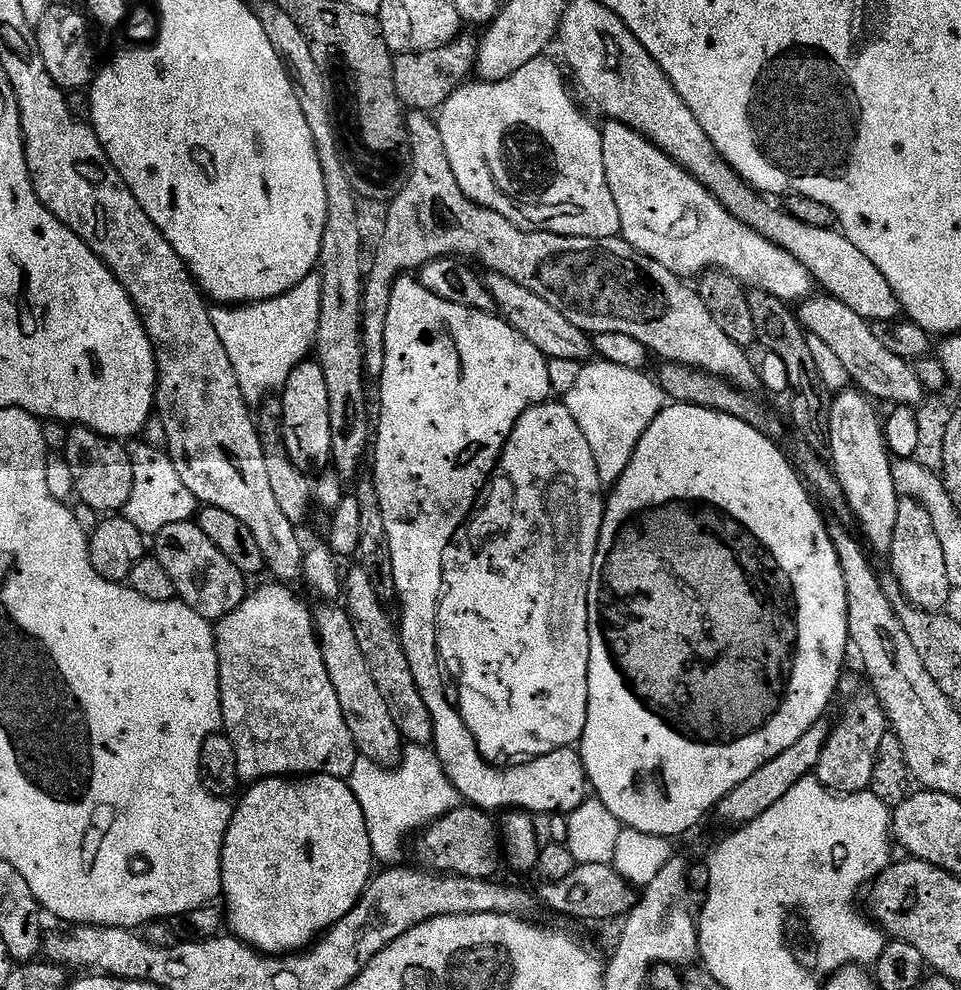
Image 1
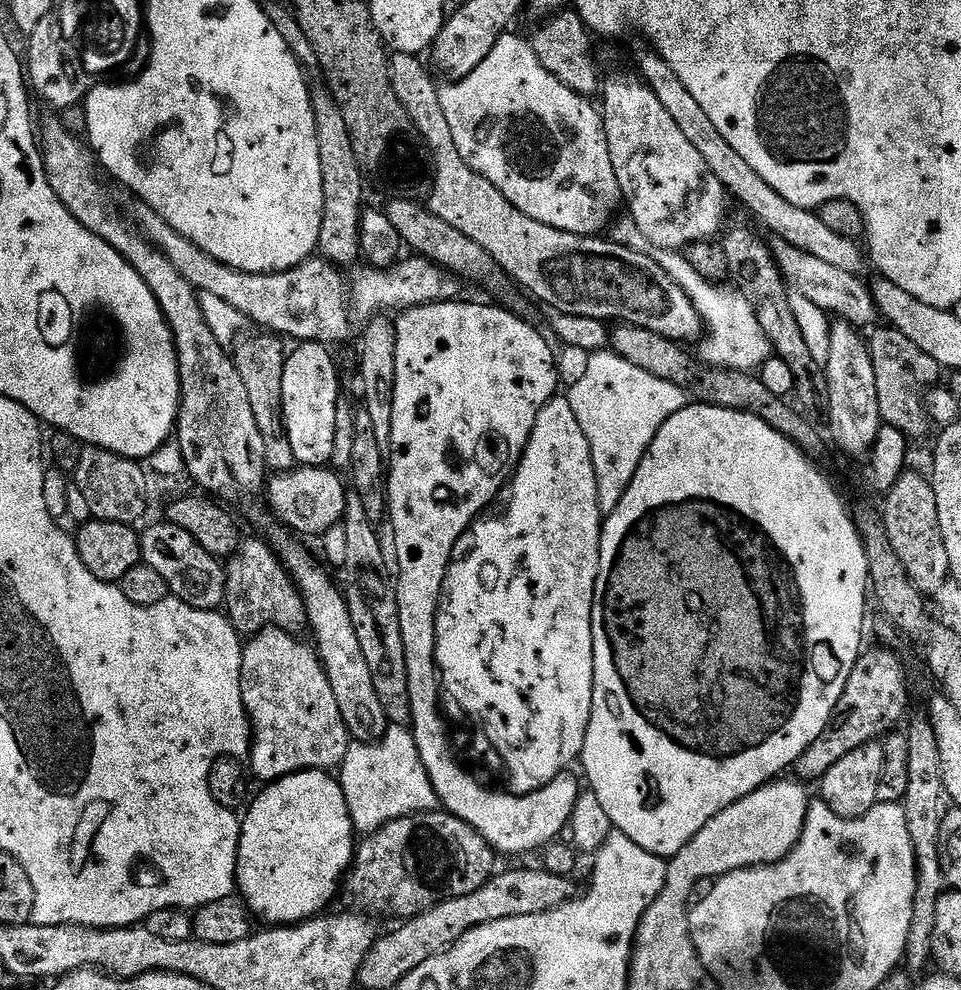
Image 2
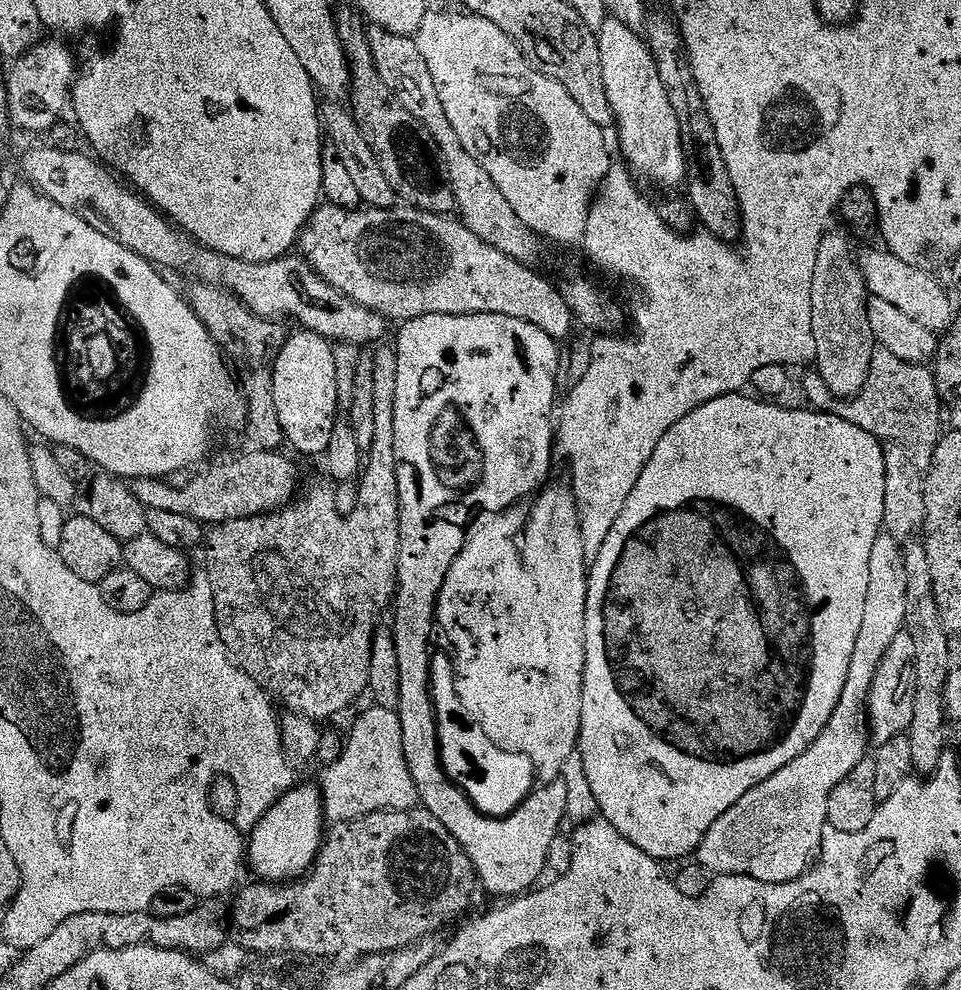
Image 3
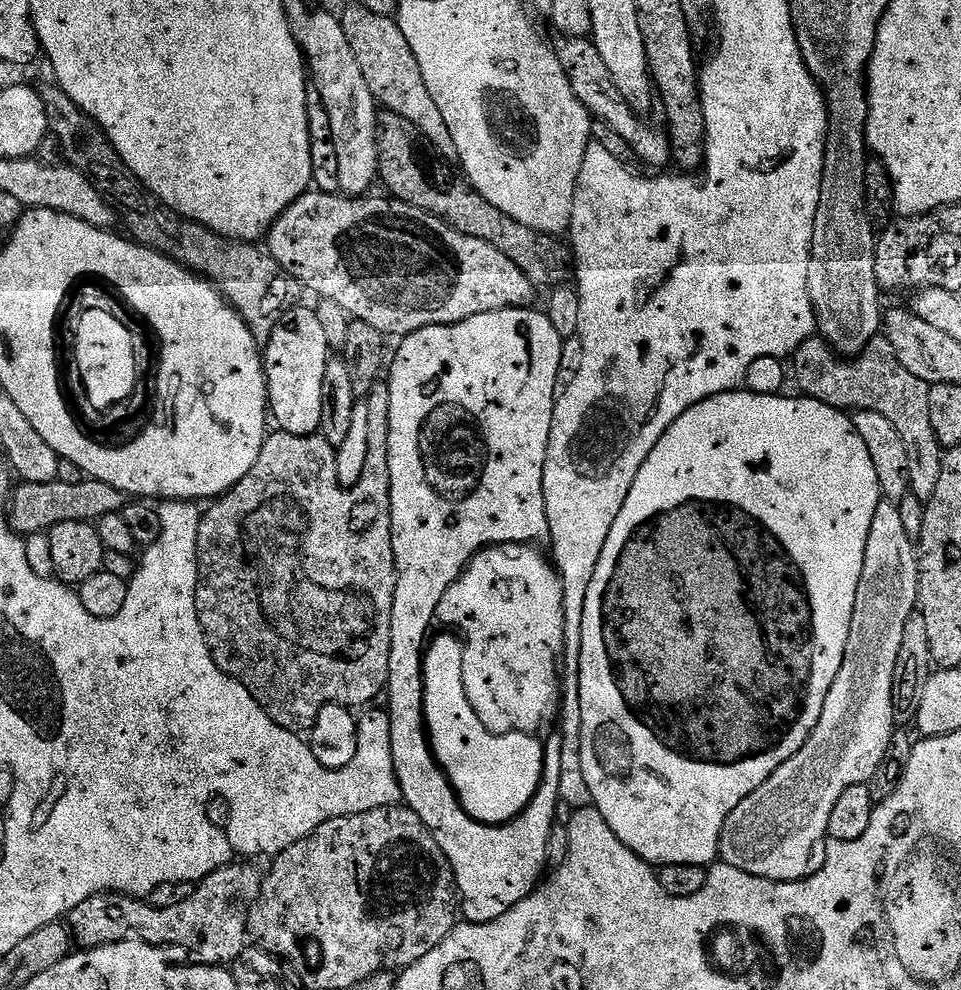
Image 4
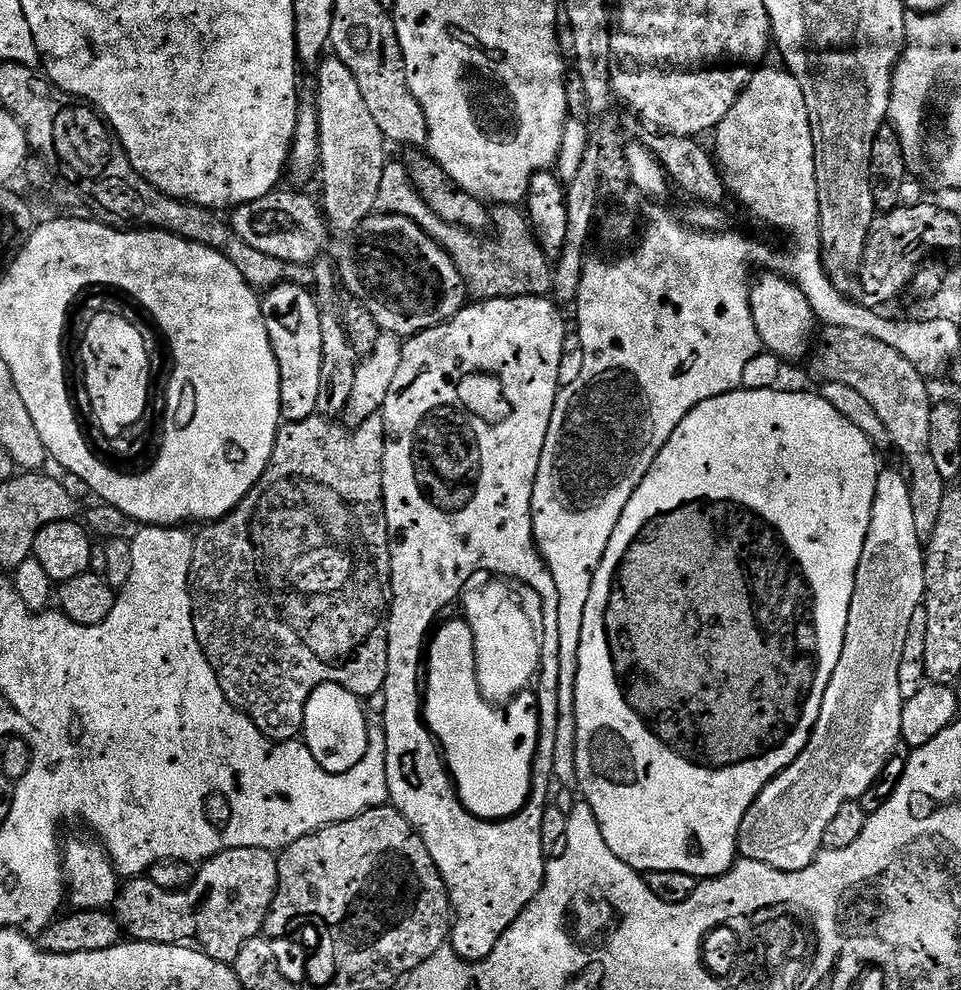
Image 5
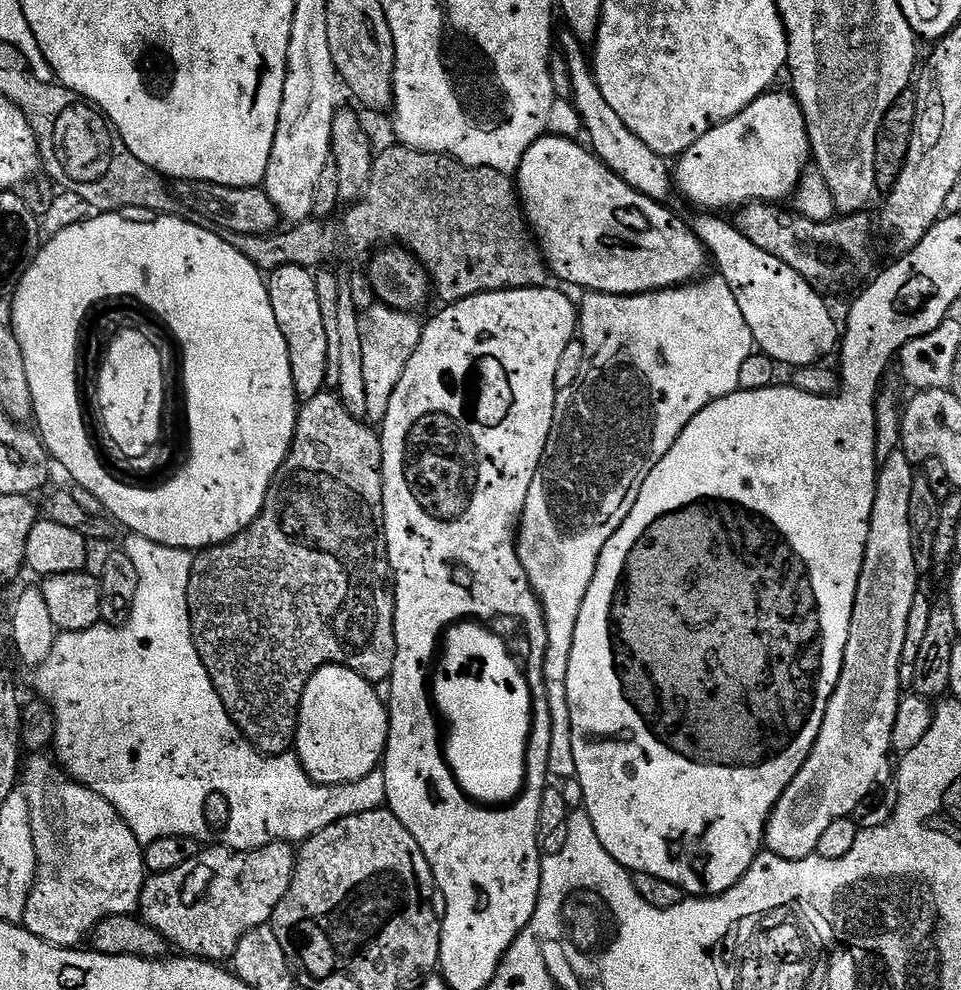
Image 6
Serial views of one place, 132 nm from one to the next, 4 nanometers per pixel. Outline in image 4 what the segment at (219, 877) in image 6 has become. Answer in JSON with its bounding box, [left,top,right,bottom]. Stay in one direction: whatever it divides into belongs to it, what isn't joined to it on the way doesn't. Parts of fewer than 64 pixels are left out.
[66,862,262,966]

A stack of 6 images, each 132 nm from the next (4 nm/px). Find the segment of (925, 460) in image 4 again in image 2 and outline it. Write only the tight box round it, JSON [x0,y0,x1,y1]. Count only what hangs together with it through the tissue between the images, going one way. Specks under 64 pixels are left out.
[867,326,942,438]

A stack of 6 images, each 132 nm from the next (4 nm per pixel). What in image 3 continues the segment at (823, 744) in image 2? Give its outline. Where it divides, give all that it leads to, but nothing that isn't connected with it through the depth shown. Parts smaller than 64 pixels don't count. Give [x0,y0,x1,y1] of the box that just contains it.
[868,631,914,745]

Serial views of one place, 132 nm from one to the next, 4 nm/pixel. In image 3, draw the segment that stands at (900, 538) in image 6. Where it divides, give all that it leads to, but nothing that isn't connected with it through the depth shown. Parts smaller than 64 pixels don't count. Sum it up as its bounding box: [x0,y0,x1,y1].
[694,534,907,884]

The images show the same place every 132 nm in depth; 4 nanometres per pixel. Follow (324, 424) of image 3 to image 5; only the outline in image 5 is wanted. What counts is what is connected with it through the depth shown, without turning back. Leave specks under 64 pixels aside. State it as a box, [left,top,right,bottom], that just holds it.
[260,282,322,422]

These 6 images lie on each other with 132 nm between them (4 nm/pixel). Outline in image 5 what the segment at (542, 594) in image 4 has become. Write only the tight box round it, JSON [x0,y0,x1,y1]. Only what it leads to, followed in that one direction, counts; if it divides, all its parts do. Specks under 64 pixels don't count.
[468,578,542,697]

